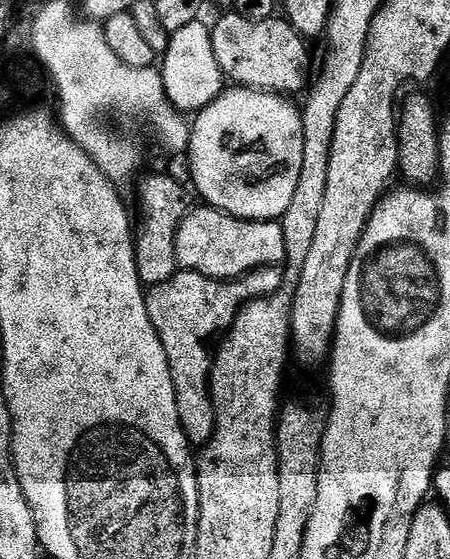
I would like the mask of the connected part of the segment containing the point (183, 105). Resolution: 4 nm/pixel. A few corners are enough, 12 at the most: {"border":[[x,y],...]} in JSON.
{"border":[[199,20],[171,34],[160,58],[179,112],[219,98],[224,75]]}

